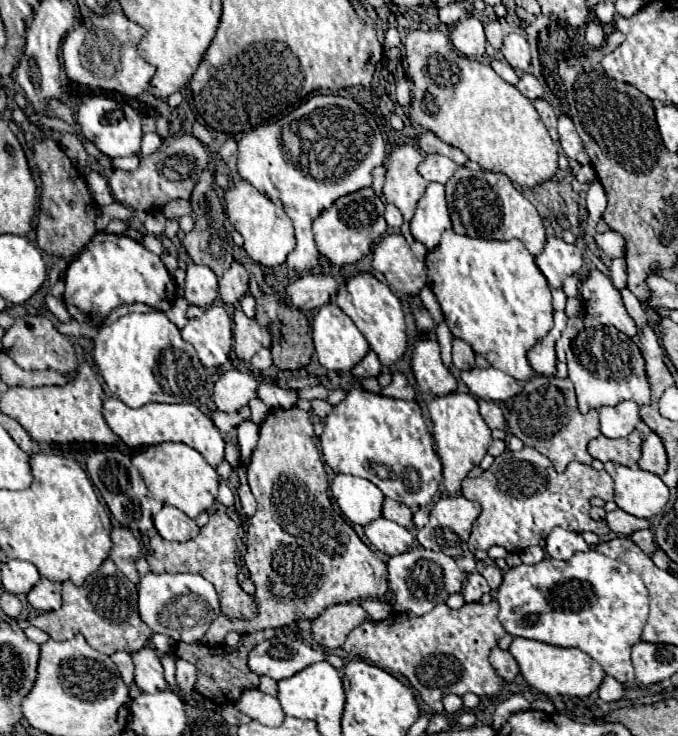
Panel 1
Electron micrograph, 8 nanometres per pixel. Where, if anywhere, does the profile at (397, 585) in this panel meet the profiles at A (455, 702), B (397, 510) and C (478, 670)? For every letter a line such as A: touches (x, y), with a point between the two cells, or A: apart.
A: apart
B: apart
C: touches (420, 614)

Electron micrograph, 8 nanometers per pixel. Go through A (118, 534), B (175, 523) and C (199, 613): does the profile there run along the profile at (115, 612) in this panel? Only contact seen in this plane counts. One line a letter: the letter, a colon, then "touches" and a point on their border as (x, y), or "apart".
A: touches (121, 571)
B: apart
C: touches (139, 613)

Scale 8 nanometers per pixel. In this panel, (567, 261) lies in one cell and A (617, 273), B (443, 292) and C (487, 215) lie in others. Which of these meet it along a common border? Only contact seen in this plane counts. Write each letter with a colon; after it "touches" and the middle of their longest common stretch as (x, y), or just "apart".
A: apart
B: touches (541, 272)
C: touches (543, 246)

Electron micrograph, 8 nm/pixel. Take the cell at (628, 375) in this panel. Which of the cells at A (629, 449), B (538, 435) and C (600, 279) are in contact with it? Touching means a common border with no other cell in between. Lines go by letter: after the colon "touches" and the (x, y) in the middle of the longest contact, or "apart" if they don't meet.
A: apart
B: touches (587, 411)
C: touches (609, 326)

